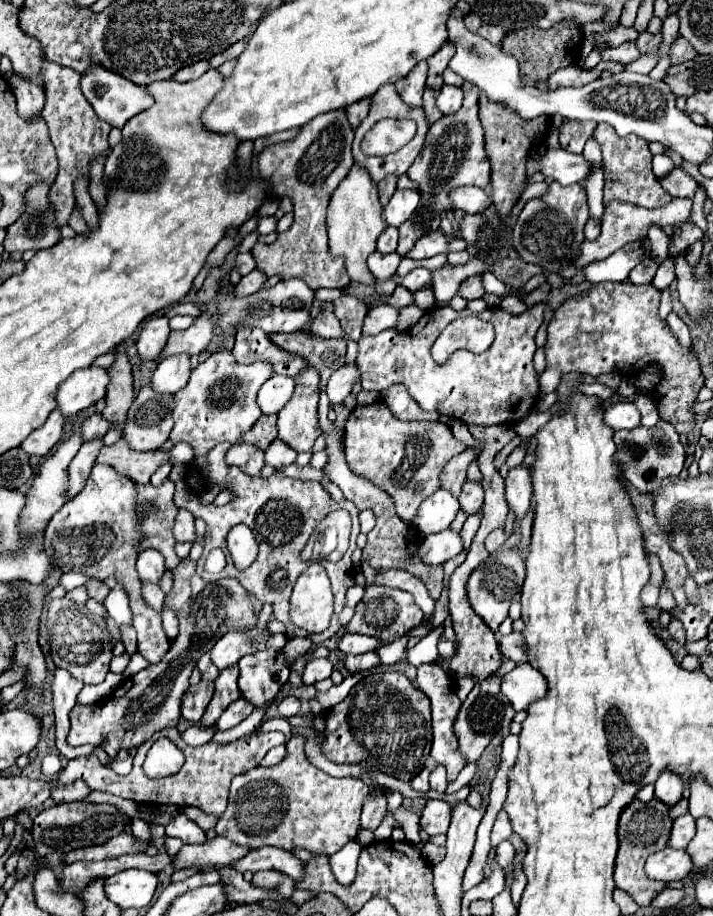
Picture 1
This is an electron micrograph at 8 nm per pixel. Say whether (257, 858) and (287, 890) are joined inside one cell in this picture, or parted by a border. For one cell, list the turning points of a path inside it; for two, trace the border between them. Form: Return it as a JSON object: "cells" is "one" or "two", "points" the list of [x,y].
{"cells":"two","points":[[254,874],[257,873],[257,871],[264,870],[281,871],[282,874],[289,875],[289,877],[291,879],[294,879],[296,882]]}

